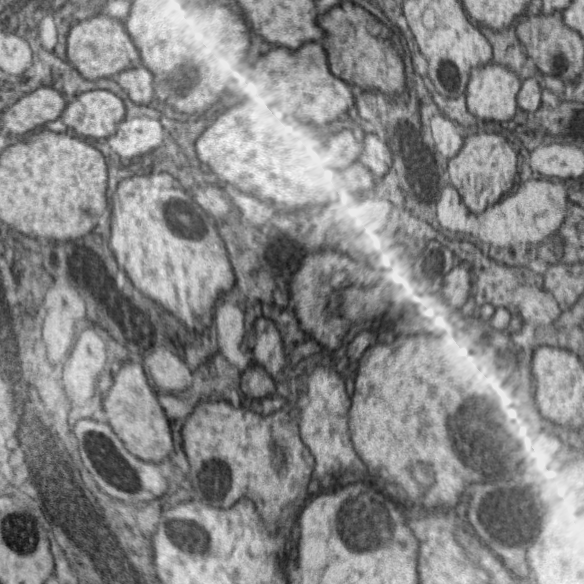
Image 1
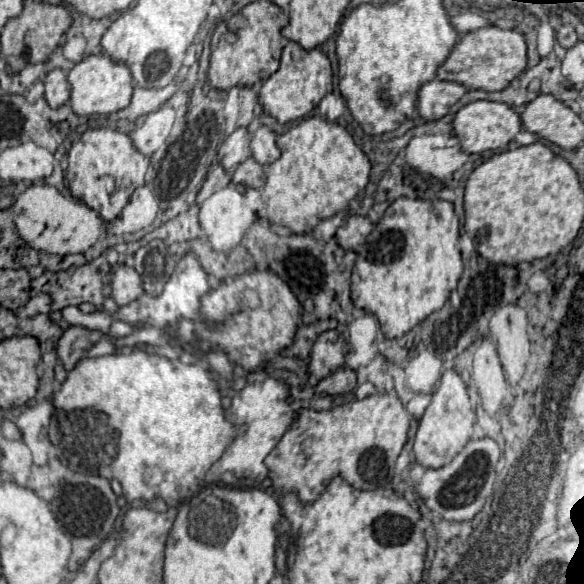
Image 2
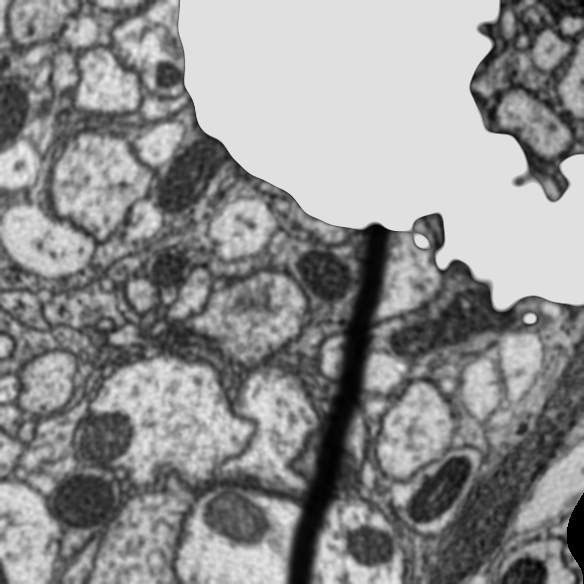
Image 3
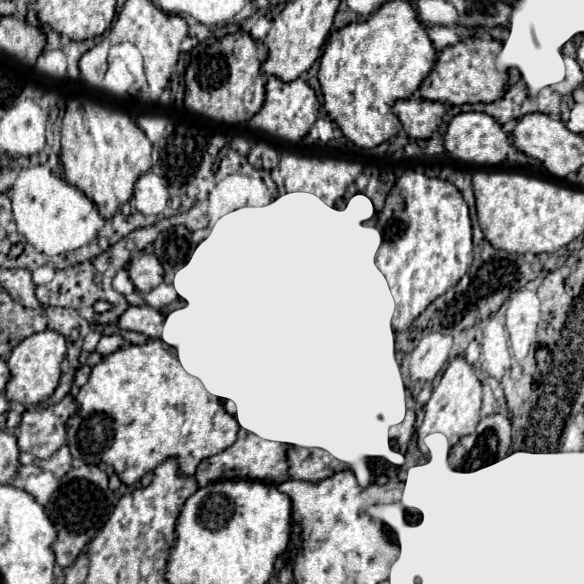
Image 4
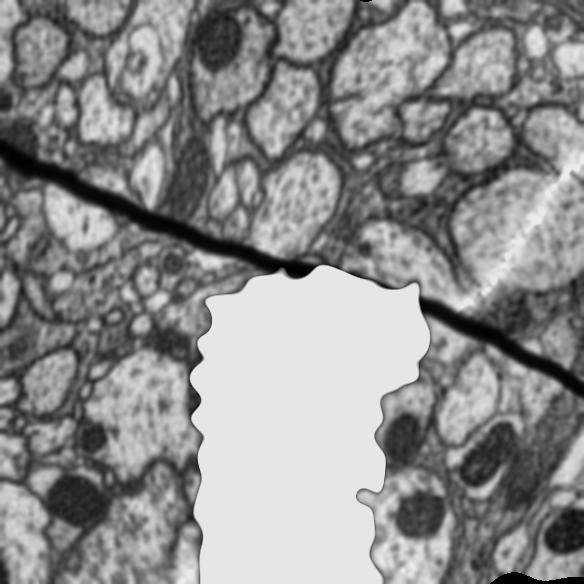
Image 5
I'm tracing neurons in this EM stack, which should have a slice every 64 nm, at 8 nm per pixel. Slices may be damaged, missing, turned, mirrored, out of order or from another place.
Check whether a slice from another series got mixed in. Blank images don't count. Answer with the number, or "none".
none

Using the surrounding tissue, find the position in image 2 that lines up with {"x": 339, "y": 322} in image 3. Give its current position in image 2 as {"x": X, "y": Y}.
{"x": 329, "y": 321}

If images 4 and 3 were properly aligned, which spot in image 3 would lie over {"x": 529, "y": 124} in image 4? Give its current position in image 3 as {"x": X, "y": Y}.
{"x": 512, "y": 104}

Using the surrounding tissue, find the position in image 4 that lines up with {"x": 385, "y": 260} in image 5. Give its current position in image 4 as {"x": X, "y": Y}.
{"x": 420, "y": 216}

